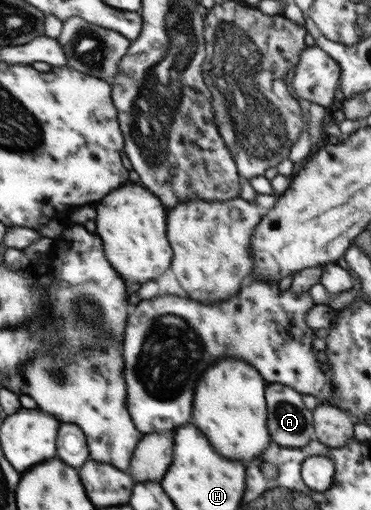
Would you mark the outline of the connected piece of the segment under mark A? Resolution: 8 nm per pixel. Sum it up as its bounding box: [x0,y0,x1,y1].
[265,383,316,447]

